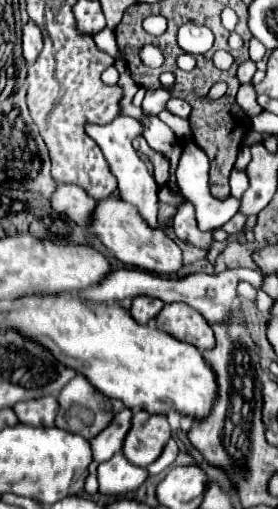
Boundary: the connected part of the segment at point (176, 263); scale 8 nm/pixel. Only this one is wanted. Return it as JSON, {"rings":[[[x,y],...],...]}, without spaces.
{"rings":[[[110,197],[104,199],[96,205],[94,211],[94,221],[92,221],[92,231],[100,237],[100,241],[106,245],[112,255],[122,261],[124,265],[144,269],[148,273],[158,273],[158,275],[168,275],[176,273],[182,269],[182,249],[168,237],[168,233],[160,227],[152,229],[138,213],[138,209],[122,199]]]}

